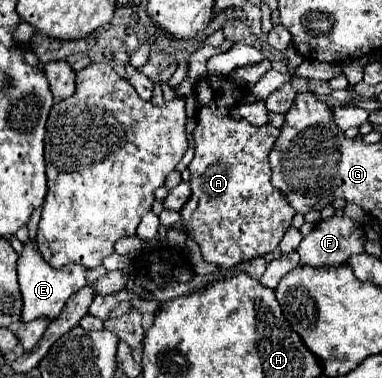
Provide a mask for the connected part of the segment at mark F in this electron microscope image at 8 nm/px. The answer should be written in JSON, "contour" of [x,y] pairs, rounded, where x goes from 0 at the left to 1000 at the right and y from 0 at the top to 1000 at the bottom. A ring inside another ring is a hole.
{"contour":[[[877,566],[861,582],[840,582],[788,635],[777,667],[793,698],[809,704],[866,704],[898,698],[914,677],[955,661],[955,608],[940,587]]]}

